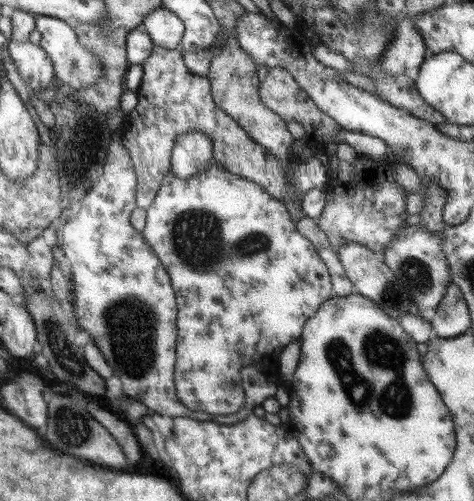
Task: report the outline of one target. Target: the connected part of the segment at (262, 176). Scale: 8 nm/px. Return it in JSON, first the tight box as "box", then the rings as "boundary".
{"box":[121,45,329,222],"boundary":[[[155,45],[152,54],[150,54],[142,65],[144,66],[144,75],[142,75],[138,90],[135,90],[138,102],[124,120],[123,130],[121,131],[121,143],[128,151],[132,166],[135,168],[136,176],[138,176],[138,206],[140,208],[148,210],[151,207],[161,187],[160,183],[164,183],[165,176],[169,174],[171,170],[171,152],[174,150],[176,139],[180,135],[187,134],[187,132],[201,132],[212,141],[213,159],[217,164],[223,166],[224,170],[255,181],[256,184],[261,185],[268,193],[271,193],[276,200],[283,201],[287,205],[287,211],[291,213],[291,219],[295,222],[304,217],[301,206],[291,201],[289,197],[289,180],[291,180],[291,184],[293,184],[293,188],[295,188],[297,194],[304,194],[312,189],[324,189],[329,179],[329,174],[320,157],[311,154],[307,160],[303,160],[300,163],[294,161],[293,171],[289,174],[288,178],[281,160],[274,153],[270,154],[267,148],[264,148],[264,145],[254,140],[239,125],[239,122],[235,118],[229,113],[224,112],[224,109],[221,109],[215,103],[211,92],[210,80],[208,80],[207,76],[196,76],[190,71],[180,49],[167,49]]]}

